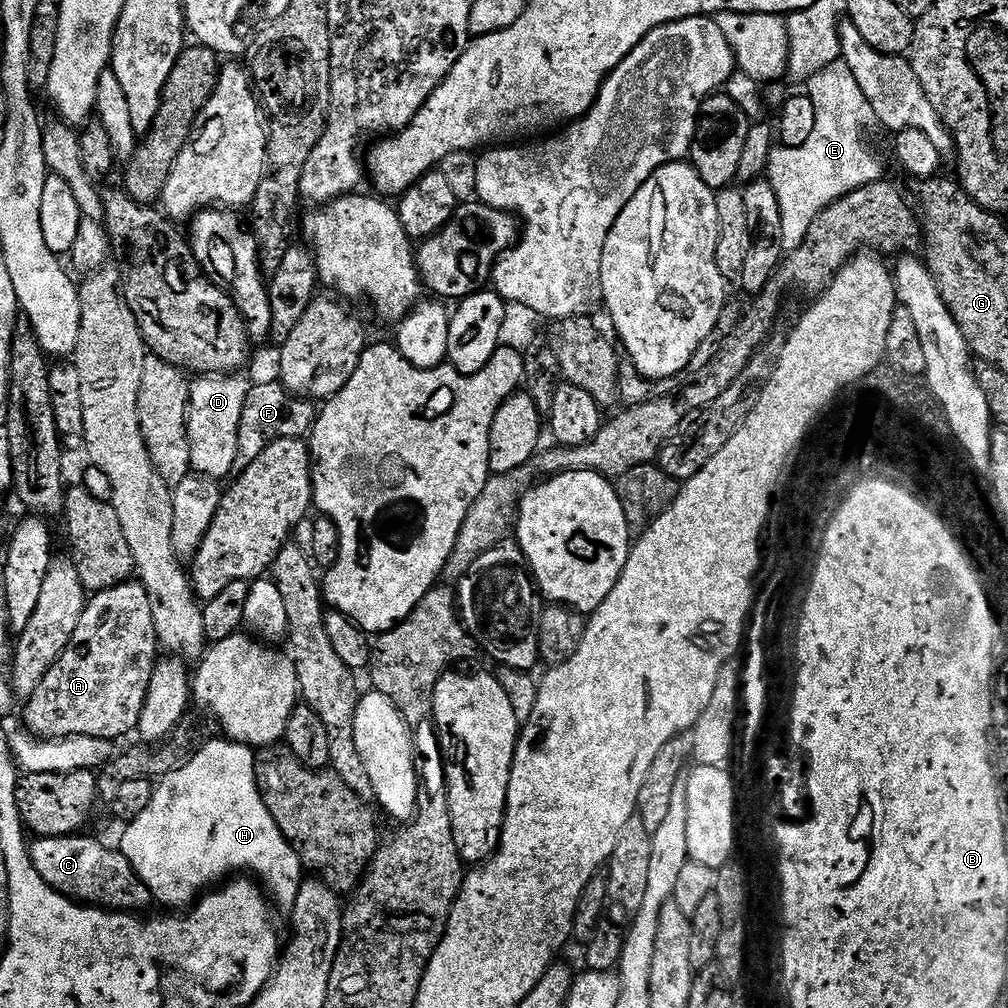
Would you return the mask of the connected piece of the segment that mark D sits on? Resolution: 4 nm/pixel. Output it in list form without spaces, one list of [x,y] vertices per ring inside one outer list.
[[[217,374],[214,376],[201,376],[193,379],[188,385],[188,445],[190,446],[191,471],[213,482],[220,479],[231,470],[236,460],[236,431],[239,428],[239,419],[246,406],[246,394],[249,381],[244,381],[239,374]]]

